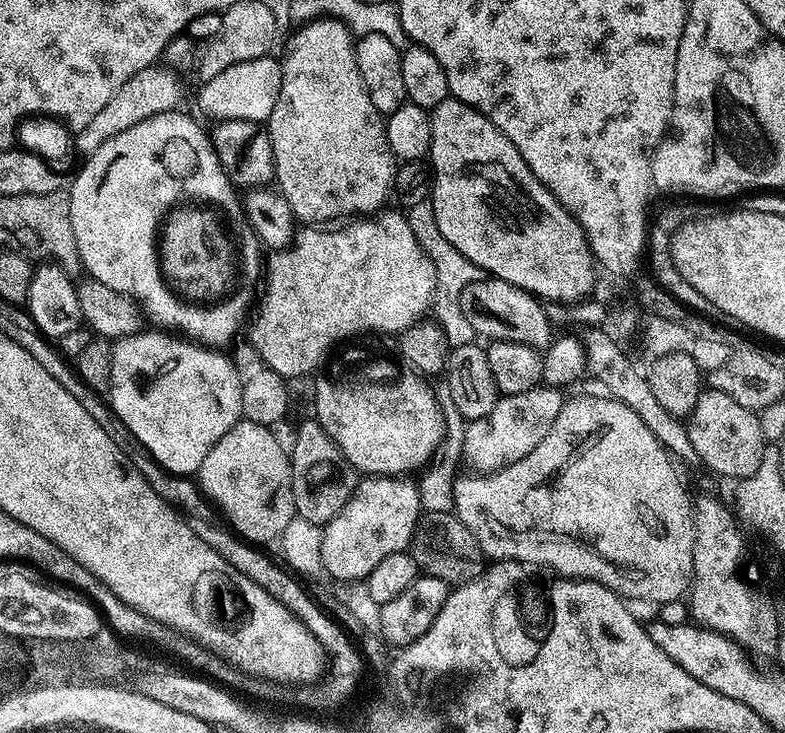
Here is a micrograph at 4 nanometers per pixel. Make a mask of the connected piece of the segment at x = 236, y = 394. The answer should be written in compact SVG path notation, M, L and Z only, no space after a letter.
M141 330L112 345L112 370L106 396L112 411L127 425L133 438L166 472L180 478L196 474L211 448L242 417L242 382L237 361L212 346L169 334Z

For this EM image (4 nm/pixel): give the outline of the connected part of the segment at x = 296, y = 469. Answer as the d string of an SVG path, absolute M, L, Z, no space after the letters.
M308 418L296 428L296 437L290 444L290 457L292 466L293 498L296 507L296 516L305 519L306 522L319 526L332 521L338 513L350 502L358 483L358 473L350 461L344 457L342 450L332 441L330 434L319 424L316 419Z

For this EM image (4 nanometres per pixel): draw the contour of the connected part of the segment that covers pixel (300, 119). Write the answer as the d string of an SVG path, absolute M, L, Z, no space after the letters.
M319 18L299 25L300 28L288 40L288 53L282 56L280 69L282 70L282 90L278 90L278 102L274 102L274 110L266 121L266 131L272 149L274 150L274 177L275 187L290 202L290 210L300 222L332 222L335 216L343 212L348 214L370 214L375 210L385 207L384 199L392 196L392 183L396 177L398 161L392 155L390 146L386 142L386 130L384 129L385 117L374 110L374 102L370 102L370 94L366 90L366 82L362 82L362 74L358 70L358 58L356 57L356 40L351 29L343 21L333 18Z

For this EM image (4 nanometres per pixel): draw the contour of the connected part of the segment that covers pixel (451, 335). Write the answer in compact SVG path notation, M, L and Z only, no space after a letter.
M429 199L418 202L417 205L407 209L406 215L414 236L418 238L419 244L434 262L438 308L440 304L440 311L436 316L434 314L434 318L440 329L446 334L449 349L473 343L476 335L472 325L466 319L466 314L462 314L461 292L465 290L466 286L485 279L485 272L474 266L464 255L459 254L458 250L442 237L437 223L432 220L432 204Z

